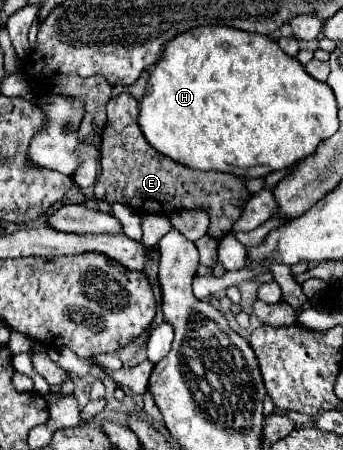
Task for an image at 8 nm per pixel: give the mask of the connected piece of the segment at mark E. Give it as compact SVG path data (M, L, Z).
M120 93L112 97L106 105L108 119L102 135L102 173L96 181L94 195L108 203L120 201L118 193L128 193L128 205L138 213L166 213L170 211L166 199L174 199L174 211L180 209L210 209L210 229L208 235L222 239L232 225L242 217L246 199L250 193L244 187L244 179L216 173L216 171L196 171L184 167L164 155L160 155L142 135L138 125L140 107L130 93Z

